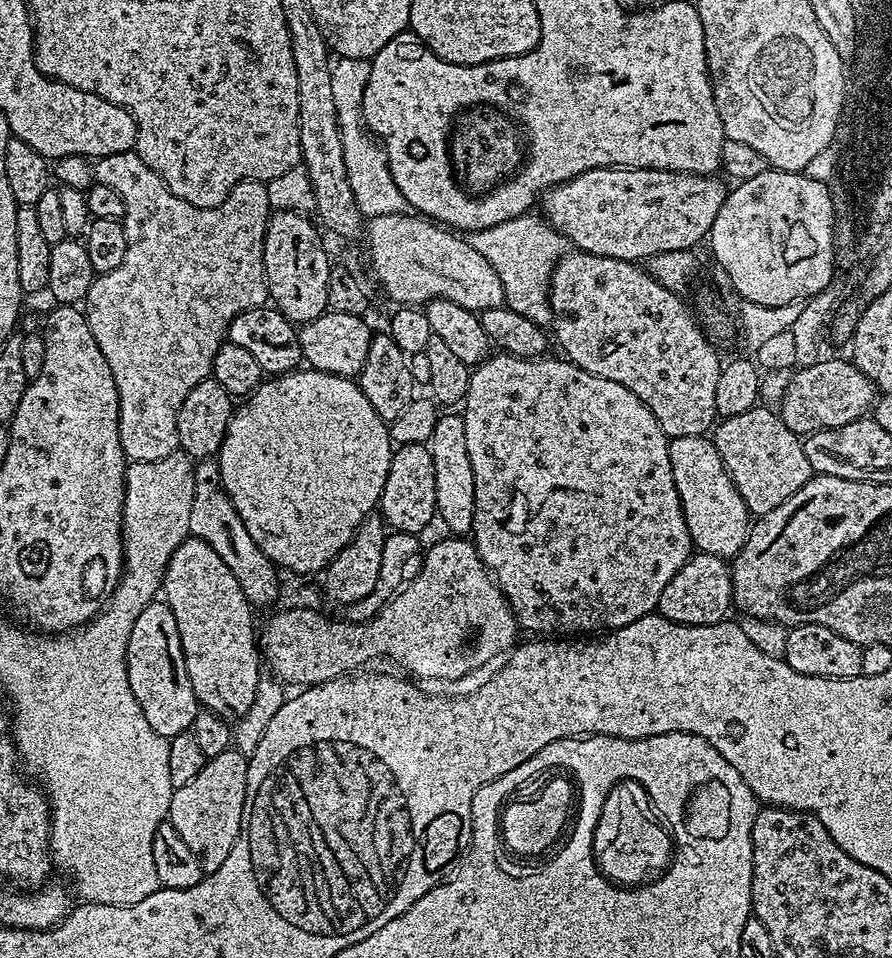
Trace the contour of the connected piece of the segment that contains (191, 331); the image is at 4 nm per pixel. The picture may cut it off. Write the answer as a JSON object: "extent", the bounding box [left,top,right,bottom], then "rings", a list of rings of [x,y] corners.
{"extent":[82,150,273,462],"rings":[[[135,150],[99,157],[91,165],[91,170],[95,183],[110,186],[110,190],[114,190],[122,198],[122,206],[124,207],[122,223],[126,230],[126,255],[122,257],[122,266],[118,266],[118,270],[101,272],[93,279],[88,297],[82,302],[82,311],[88,319],[90,334],[94,334],[94,342],[98,342],[98,350],[102,350],[102,358],[106,358],[106,366],[110,366],[110,374],[114,374],[114,386],[118,390],[118,402],[120,403],[118,434],[125,461],[158,462],[158,458],[166,458],[166,454],[174,454],[179,449],[178,410],[182,406],[182,402],[186,402],[186,394],[190,394],[190,390],[194,390],[194,386],[198,386],[198,382],[211,377],[214,354],[218,354],[218,350],[226,342],[228,327],[232,319],[246,310],[263,308],[269,303],[268,283],[264,269],[264,235],[268,229],[273,206],[268,197],[267,183],[259,180],[238,182],[228,191],[225,200],[213,208],[190,206],[190,202],[178,198],[164,185],[162,178],[158,178],[158,174],[154,174],[154,170],[150,170],[150,166],[146,166],[146,162],[142,162],[142,158]]]}

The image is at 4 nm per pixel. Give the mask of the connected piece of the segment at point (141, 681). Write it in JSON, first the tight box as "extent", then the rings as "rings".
{"extent":[128,599,198,738],"rings":[[[163,599],[153,600],[134,621],[134,630],[130,630],[128,639],[128,677],[130,690],[134,690],[146,722],[150,722],[158,734],[171,738],[191,729],[198,711],[196,695],[194,686],[190,686],[190,674],[186,674],[178,622],[174,622],[174,614]]]}

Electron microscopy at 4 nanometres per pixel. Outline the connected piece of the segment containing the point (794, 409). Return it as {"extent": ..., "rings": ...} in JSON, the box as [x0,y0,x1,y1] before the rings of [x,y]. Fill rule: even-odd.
{"extent":[778,358,874,438],"rings":[[[821,358],[814,365],[797,367],[788,377],[790,377],[788,385],[785,386],[784,393],[780,396],[778,415],[782,418],[782,422],[786,422],[786,426],[790,426],[790,430],[794,430],[797,436],[801,438],[810,436],[813,432],[821,432],[827,428],[846,426],[846,422],[861,419],[867,413],[864,411],[867,408],[869,411],[873,407],[874,389],[872,384],[864,374],[856,369],[851,359],[827,360],[827,358]]]}

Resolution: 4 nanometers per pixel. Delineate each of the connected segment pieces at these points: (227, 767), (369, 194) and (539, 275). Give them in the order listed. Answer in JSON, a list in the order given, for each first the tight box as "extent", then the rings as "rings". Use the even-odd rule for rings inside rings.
[{"extent":[167,750,248,874],"rings":[[[229,750],[205,759],[202,770],[186,782],[186,786],[172,793],[167,823],[178,830],[178,838],[190,846],[194,858],[211,874],[226,862],[226,854],[234,846],[244,821],[246,802],[246,778],[248,777],[248,756],[243,752]]]},{"extent":[330,57,402,218],"rings":[[[339,57],[333,63],[330,74],[330,90],[334,94],[334,110],[338,114],[338,130],[342,134],[342,158],[346,160],[346,178],[350,182],[350,190],[354,190],[354,202],[358,202],[358,210],[361,217],[371,218],[374,216],[385,216],[401,211],[402,201],[400,191],[394,182],[394,178],[388,169],[388,157],[384,155],[384,149],[369,133],[362,123],[362,98],[364,97],[364,86],[368,83],[370,74],[370,63],[358,58]]]},{"extent":[470,214,566,326],"rings":[[[532,214],[515,216],[506,222],[498,222],[498,226],[481,228],[478,232],[471,233],[470,243],[490,266],[494,266],[494,274],[502,282],[504,291],[504,302],[507,307],[514,309],[518,314],[522,314],[541,326],[551,325],[552,322],[552,302],[550,299],[550,285],[552,283],[552,272],[556,269],[562,256],[566,252],[566,240],[561,233],[557,232],[551,224],[543,219],[535,220]]]}]

